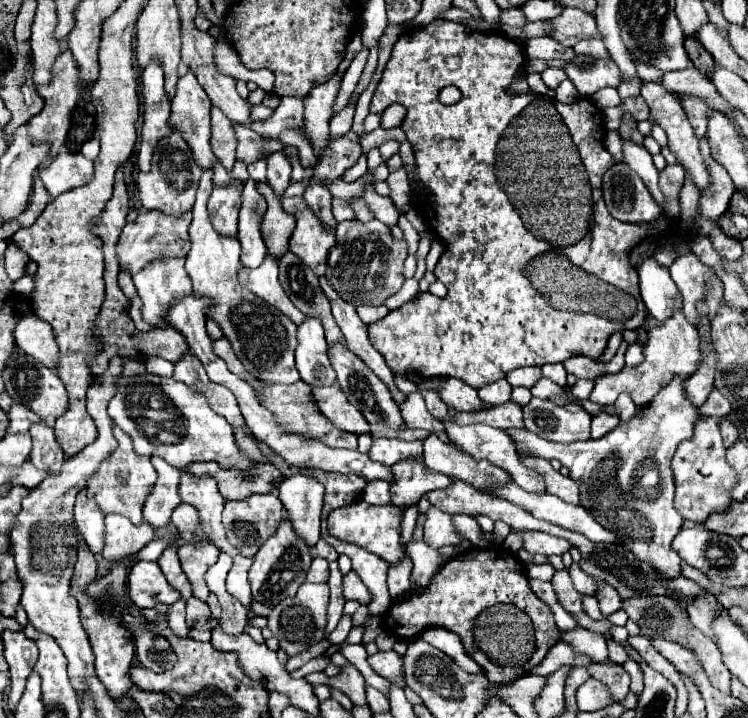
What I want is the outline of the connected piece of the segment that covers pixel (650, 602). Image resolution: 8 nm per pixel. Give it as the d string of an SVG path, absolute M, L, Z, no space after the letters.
M641 596L641 598L629 598L629 600L623 600L623 610L629 614L629 618L633 622L637 622L641 626L641 632L643 636L647 638L667 638L667 640L675 640L687 648L691 648L699 662L703 664L703 670L707 674L707 678L711 680L711 684L721 690L723 694L731 694L729 690L729 682L731 682L731 672L727 670L727 666L721 662L721 654L715 646L715 642L711 638L707 638L703 632L699 632L697 628L693 628L689 624L689 618L685 618L679 610L679 606L667 598L667 596Z

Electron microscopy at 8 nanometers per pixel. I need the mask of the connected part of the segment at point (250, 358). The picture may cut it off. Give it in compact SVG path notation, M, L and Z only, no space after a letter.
M205 170L197 188L193 210L191 210L193 212L193 222L189 228L191 250L187 256L185 270L193 282L193 292L195 296L211 298L211 304L205 312L207 318L219 324L219 328L223 330L223 336L231 342L237 358L243 362L249 374L253 374L253 378L263 380L263 382L275 382L275 384L299 382L301 378L295 368L297 326L277 308L271 308L265 300L253 296L249 290L245 290L239 284L237 280L237 274L241 270L239 240L217 234L207 214L207 200L213 190L211 178L213 178L213 172Z

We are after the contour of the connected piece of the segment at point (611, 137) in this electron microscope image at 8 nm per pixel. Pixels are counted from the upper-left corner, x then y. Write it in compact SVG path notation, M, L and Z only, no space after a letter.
M607 132L607 136L605 136L605 146L607 146L607 150L613 154L613 158L615 158L617 162L621 162L621 160L623 160L619 132Z

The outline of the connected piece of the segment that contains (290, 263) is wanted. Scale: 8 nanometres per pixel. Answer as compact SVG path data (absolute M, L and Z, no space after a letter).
M287 252L279 260L279 282L287 292L289 300L305 314L321 320L329 346L345 342L339 326L333 320L329 300L319 288L319 278L309 270L293 252Z

